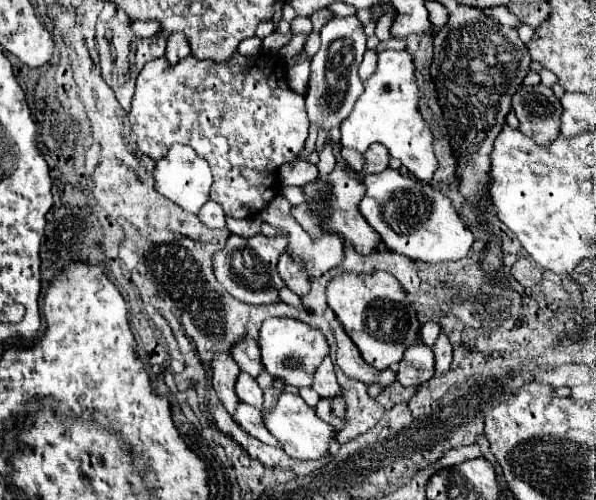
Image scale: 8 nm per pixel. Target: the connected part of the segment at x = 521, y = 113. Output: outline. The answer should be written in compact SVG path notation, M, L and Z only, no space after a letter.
M527 85L521 87L513 97L513 111L519 119L519 129L541 145L553 141L559 135L559 117L561 117L561 103L551 91L551 87Z

